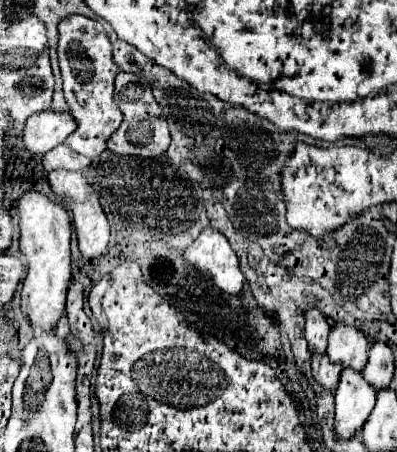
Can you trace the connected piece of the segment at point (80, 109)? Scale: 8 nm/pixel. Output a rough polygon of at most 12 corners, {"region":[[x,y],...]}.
{"region":[[88,16],[58,26],[64,96],[78,128],[66,144],[88,158],[122,122],[118,66]]}

